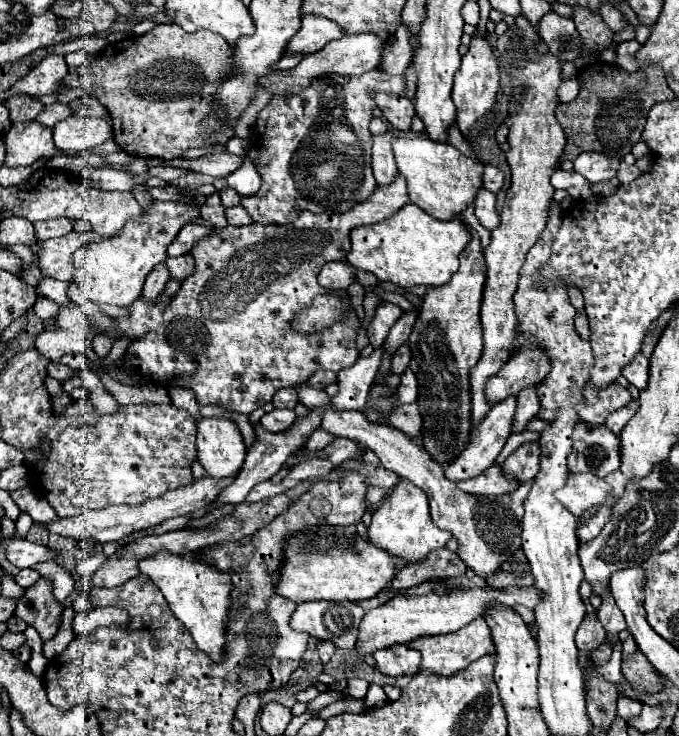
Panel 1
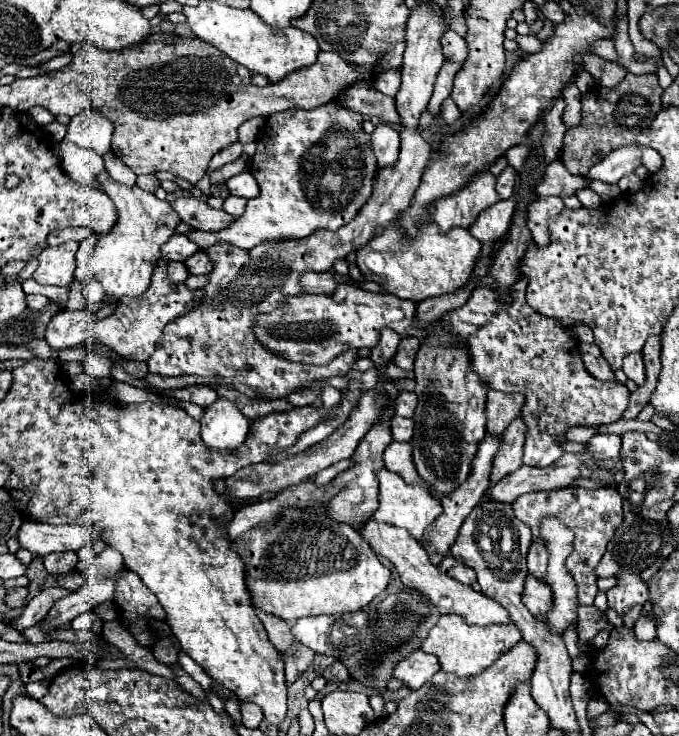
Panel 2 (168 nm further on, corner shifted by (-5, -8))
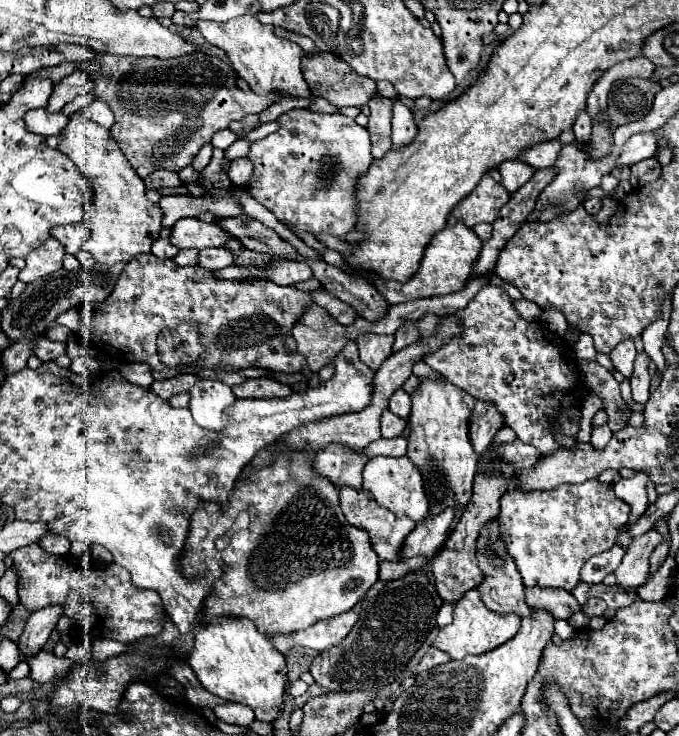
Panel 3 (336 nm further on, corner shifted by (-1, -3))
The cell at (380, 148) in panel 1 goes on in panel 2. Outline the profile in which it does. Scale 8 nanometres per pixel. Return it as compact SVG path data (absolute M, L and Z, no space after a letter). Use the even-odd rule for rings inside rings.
M381 124L371 134L371 146L377 156L379 166L389 166L399 156L399 132L393 130L389 124Z

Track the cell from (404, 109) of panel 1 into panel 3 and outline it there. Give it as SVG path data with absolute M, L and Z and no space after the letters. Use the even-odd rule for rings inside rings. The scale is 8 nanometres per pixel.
M305 53L303 57L303 77L309 85L311 95L315 97L323 97L329 103L333 103L335 107L365 107L373 97L379 95L377 85L373 79L369 77L361 77L357 75L343 59L335 57L333 53Z

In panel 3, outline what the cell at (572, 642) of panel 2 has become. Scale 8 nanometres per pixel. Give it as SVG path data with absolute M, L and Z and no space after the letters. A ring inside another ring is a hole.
M531 587L525 589L525 599L531 609L543 609L551 613L555 619L569 619L573 613L581 609L577 599L563 589L541 589L541 587Z

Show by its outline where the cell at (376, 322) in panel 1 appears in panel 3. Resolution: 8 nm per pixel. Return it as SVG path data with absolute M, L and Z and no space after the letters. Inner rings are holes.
M365 333L357 337L357 347L359 347L359 359L373 371L381 367L381 363L393 353L393 335L375 335L375 333Z

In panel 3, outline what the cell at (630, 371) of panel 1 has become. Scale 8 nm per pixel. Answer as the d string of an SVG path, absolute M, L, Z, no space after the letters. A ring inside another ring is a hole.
M621 341L611 353L609 353L609 357L611 357L611 361L613 361L613 365L615 365L615 369L617 371L621 371L627 379L631 377L631 373L633 373L633 361L635 361L635 345L633 345L633 341Z

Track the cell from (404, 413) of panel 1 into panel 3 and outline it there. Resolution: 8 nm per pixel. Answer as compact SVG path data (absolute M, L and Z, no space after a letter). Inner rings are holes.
M385 409L385 413L381 415L381 437L385 437L385 439L399 437L405 427L407 427L405 419L401 419L395 413L391 413L389 409Z

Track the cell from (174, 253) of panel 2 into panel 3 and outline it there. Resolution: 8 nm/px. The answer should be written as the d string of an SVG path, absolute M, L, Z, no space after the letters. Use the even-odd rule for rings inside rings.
M157 239L157 241L153 243L153 247L151 247L151 253L153 253L153 255L157 255L157 257L171 259L171 257L175 257L175 255L179 253L179 247L171 245L171 241L169 241L169 239Z

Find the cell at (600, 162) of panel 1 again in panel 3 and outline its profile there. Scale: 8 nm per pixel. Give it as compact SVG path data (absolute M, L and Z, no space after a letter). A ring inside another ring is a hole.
M637 133L629 137L629 141L623 145L619 157L615 159L617 167L631 167L643 159L649 159L657 153L657 143L655 143L653 133Z

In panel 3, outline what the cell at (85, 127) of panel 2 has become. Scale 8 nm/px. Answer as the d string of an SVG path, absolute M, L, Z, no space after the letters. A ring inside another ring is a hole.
M101 99L91 101L85 109L81 109L81 115L87 117L87 119L91 119L91 121L95 121L97 125L101 125L101 127L105 127L105 129L111 129L111 125L113 125L113 121L115 121L109 105L103 103Z

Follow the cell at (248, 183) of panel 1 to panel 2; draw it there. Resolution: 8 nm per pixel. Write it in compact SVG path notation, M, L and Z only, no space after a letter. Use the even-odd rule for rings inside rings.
M241 172L233 178L229 178L227 188L233 196L243 196L243 198L255 198L259 194L259 186L251 172Z

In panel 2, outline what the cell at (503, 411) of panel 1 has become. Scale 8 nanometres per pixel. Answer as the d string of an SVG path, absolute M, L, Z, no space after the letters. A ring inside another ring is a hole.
M485 436L485 440L479 444L479 452L475 456L475 462L473 462L473 474L471 478L459 486L459 490L455 490L453 494L449 494L447 498L441 500L441 506L443 506L443 514L425 530L423 534L423 548L427 550L427 554L445 554L449 552L449 548L453 546L455 538L457 538L457 532L461 528L461 524L465 522L467 514L471 514L471 510L481 502L483 498L483 492L489 488L489 472L491 472L491 460L495 456L495 452L499 450L499 442L501 438L493 438L493 436Z

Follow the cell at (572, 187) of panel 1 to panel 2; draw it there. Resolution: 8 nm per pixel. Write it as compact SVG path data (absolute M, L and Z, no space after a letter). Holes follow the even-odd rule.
M583 188L583 190L579 190L577 192L577 198L581 200L581 204L585 206L585 208L601 208L601 198L591 190L591 188Z

